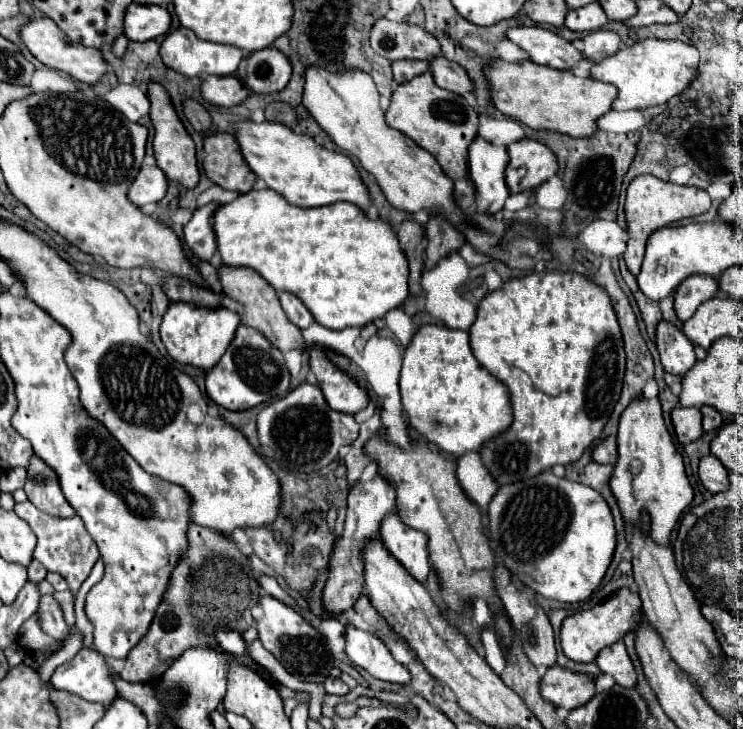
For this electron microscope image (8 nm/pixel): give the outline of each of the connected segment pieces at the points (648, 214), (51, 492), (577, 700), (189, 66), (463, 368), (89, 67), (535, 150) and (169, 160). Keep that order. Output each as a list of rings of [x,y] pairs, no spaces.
[[[641,174],[637,176],[629,188],[627,188],[627,202],[625,202],[625,216],[627,216],[627,232],[629,232],[629,242],[625,250],[625,264],[633,276],[639,274],[641,262],[645,256],[645,244],[651,232],[665,228],[677,220],[683,218],[693,218],[699,214],[705,214],[711,206],[711,198],[705,190],[693,188],[693,186],[677,186],[673,182],[659,180],[651,174]]]
[[[31,456],[31,464],[27,466],[27,482],[25,488],[27,498],[43,512],[49,516],[59,516],[59,518],[69,518],[75,516],[75,510],[67,504],[61,488],[59,488],[59,478],[55,470],[39,456]]]
[[[555,664],[541,680],[541,694],[551,704],[573,710],[593,698],[595,678]]]
[[[177,28],[161,44],[161,58],[163,62],[173,68],[179,74],[185,74],[189,78],[193,76],[231,76],[237,72],[237,66],[243,58],[243,52],[235,46],[227,44],[215,44],[215,42],[203,42],[199,40],[191,30],[187,28]]]
[[[441,324],[421,326],[405,350],[399,390],[411,428],[455,458],[469,450],[479,452],[487,440],[513,422],[507,386],[477,362],[465,330],[451,330]]]
[[[39,18],[39,20],[31,20],[25,26],[21,26],[19,30],[19,38],[23,40],[23,44],[27,46],[27,50],[45,66],[53,68],[53,70],[61,70],[65,74],[69,74],[73,80],[79,82],[87,82],[87,84],[95,84],[107,70],[105,60],[101,58],[101,52],[97,52],[95,48],[85,48],[85,46],[77,46],[77,44],[69,44],[65,34],[57,28],[57,24],[51,18]]]
[[[531,138],[517,140],[507,146],[507,152],[511,160],[505,176],[511,192],[533,190],[559,170],[557,156],[537,140]]]
[[[149,84],[149,100],[151,100],[151,120],[155,126],[155,140],[153,150],[157,158],[157,166],[165,172],[165,176],[171,182],[181,184],[183,188],[195,188],[199,184],[199,170],[197,170],[197,158],[195,158],[195,144],[189,136],[189,132],[183,128],[165,88],[161,84]]]

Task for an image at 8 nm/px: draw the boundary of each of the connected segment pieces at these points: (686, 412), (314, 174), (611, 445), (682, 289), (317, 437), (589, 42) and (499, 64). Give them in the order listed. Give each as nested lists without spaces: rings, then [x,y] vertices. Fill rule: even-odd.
[[[677,406],[671,412],[671,418],[673,418],[673,428],[675,428],[675,434],[677,434],[677,440],[681,444],[689,444],[689,442],[697,440],[703,434],[699,408]]]
[[[243,120],[235,122],[235,140],[253,174],[295,206],[325,206],[345,200],[367,210],[371,204],[369,192],[353,162],[339,152],[329,152],[327,148],[315,144],[315,140],[307,134],[297,134],[277,122],[265,120],[255,124],[251,120]]]
[[[615,436],[605,438],[595,450],[593,450],[593,460],[601,464],[615,464],[617,462],[617,440]]]
[[[689,276],[679,284],[675,292],[675,312],[679,320],[689,320],[699,304],[703,304],[707,298],[713,298],[719,290],[719,282],[713,276]]]
[[[303,382],[295,390],[291,390],[281,400],[265,406],[257,414],[257,434],[259,442],[263,446],[269,446],[277,452],[279,464],[287,472],[299,472],[299,474],[311,474],[327,464],[335,462],[339,458],[341,446],[351,444],[355,440],[359,426],[353,422],[351,414],[335,412],[327,406],[319,386]],[[341,428],[349,430],[349,436],[341,436]]]
[[[595,30],[583,38],[583,50],[581,52],[585,54],[587,60],[595,62],[599,58],[615,54],[619,50],[619,46],[621,46],[619,34],[609,32],[609,30]]]
[[[497,60],[491,64],[491,68],[487,68],[485,76],[491,84],[491,98],[497,110],[533,130],[561,132],[573,138],[595,136],[597,120],[611,110],[611,104],[617,96],[617,88],[613,84],[579,78],[571,72],[539,66],[535,62],[511,64]]]

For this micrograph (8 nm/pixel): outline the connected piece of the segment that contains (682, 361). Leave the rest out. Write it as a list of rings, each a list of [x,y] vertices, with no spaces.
[[[667,320],[657,324],[657,348],[661,354],[661,362],[665,372],[685,374],[695,364],[695,352],[691,340],[683,336],[683,332]]]

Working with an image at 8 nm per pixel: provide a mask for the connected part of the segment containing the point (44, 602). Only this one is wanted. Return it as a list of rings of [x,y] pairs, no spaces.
[[[43,596],[41,598],[37,614],[41,616],[41,628],[49,636],[53,636],[55,640],[65,640],[65,636],[69,634],[69,626],[65,624],[63,610],[53,596]]]

